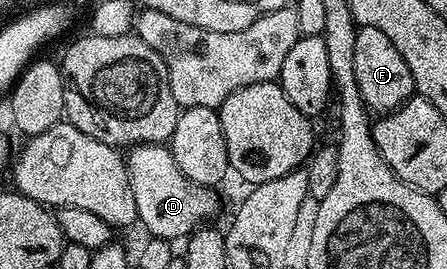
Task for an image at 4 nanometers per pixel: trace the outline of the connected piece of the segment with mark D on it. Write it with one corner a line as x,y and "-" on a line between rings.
134,144
125,156
125,168
129,171
131,194
135,194
135,210
140,227
149,231
150,237
180,241
202,227
217,212
217,196
213,188
191,182
175,166
175,158
165,144

